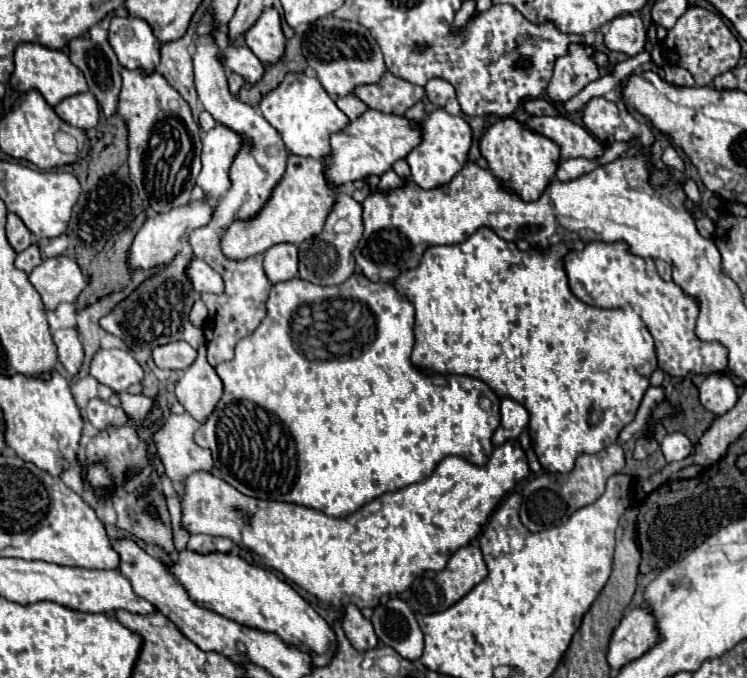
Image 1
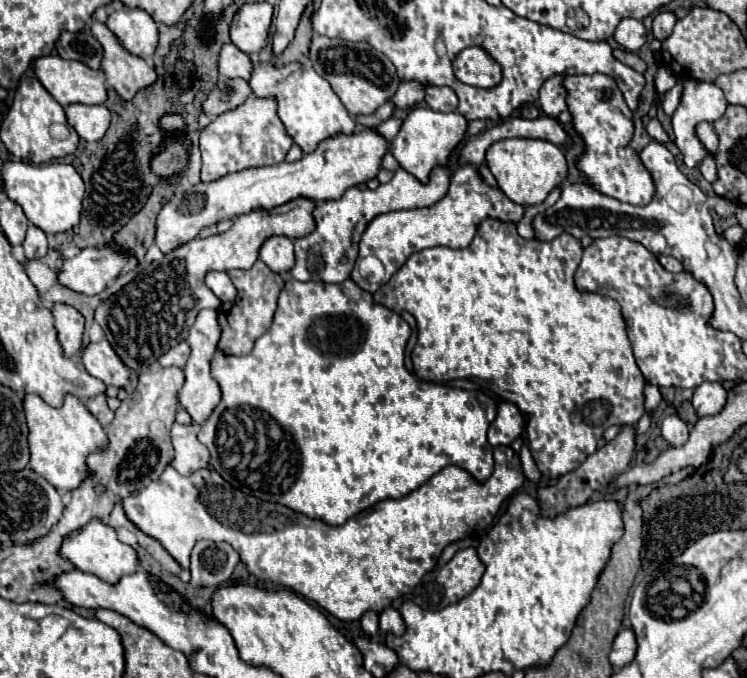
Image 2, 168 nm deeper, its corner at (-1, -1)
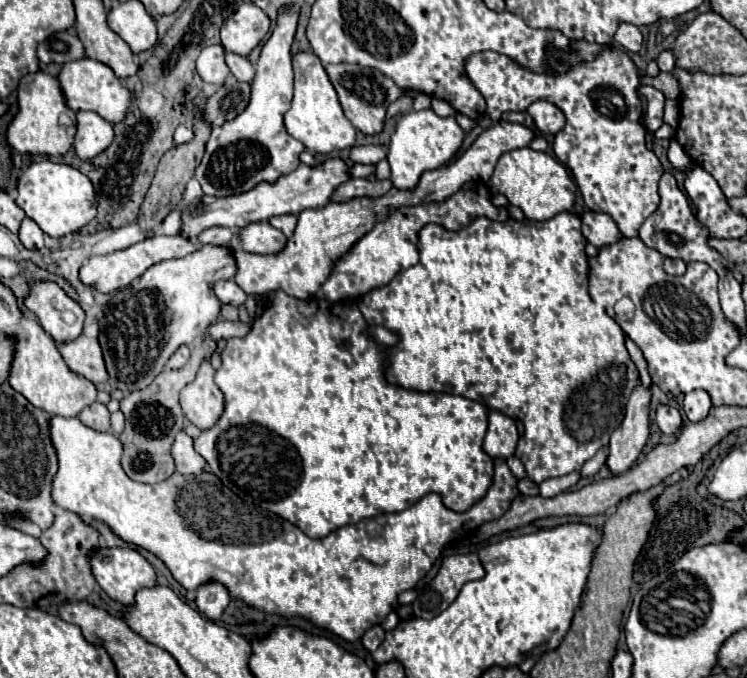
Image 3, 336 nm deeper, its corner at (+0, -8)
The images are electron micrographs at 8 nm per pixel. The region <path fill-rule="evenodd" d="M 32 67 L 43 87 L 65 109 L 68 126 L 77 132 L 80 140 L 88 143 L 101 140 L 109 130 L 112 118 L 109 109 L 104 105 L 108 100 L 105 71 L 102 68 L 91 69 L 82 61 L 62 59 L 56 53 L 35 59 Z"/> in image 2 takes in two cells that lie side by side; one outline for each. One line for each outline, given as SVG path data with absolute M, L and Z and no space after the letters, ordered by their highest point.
M58 54L41 56L35 59L32 63L35 76L43 87L51 93L62 107L72 105L75 103L82 103L85 105L101 105L108 100L108 86L106 84L105 71L100 69L91 69L82 61L67 60L59 57Z
M75 103L67 105L64 109L68 126L77 132L80 140L85 140L88 143L97 142L109 130L112 117L104 104L85 105Z

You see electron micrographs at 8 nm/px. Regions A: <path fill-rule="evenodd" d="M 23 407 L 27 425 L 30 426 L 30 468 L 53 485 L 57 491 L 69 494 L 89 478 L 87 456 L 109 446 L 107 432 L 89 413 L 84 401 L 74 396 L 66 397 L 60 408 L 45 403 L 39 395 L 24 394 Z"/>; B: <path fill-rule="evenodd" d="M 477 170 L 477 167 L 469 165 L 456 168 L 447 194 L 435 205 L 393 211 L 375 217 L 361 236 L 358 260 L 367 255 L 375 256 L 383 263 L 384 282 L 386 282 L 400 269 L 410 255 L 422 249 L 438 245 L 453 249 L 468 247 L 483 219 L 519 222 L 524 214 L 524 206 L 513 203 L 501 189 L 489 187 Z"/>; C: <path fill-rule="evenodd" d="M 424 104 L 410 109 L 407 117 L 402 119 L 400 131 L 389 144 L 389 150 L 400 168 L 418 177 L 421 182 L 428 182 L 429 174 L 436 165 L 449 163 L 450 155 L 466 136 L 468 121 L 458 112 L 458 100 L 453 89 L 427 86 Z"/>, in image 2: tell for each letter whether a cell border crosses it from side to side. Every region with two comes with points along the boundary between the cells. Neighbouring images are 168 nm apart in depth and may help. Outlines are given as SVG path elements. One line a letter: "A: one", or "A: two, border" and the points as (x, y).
A: one
B: one
C: two, border (424, 105), (437, 111), (455, 110), (457, 112)

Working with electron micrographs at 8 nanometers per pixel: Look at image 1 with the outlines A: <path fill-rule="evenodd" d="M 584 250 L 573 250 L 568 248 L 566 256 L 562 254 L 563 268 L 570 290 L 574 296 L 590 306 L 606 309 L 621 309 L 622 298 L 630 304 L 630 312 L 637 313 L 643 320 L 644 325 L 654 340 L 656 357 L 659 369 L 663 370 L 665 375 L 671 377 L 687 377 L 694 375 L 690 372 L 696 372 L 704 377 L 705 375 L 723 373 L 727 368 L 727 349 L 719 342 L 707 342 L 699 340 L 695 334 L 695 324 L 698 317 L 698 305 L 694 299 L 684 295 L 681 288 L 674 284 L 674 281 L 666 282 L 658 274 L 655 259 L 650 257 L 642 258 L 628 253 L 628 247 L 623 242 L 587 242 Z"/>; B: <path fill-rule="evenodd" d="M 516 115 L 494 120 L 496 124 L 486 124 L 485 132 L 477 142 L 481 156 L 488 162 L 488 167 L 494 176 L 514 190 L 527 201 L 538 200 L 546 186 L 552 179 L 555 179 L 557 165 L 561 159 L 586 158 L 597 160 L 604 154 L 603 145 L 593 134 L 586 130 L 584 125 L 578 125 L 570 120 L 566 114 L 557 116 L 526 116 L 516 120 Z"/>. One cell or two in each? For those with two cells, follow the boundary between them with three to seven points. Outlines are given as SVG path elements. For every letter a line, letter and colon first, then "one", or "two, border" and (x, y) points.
A: one
B: two, border (524, 119), (524, 122), (531, 129), (549, 137), (557, 145), (561, 158)

